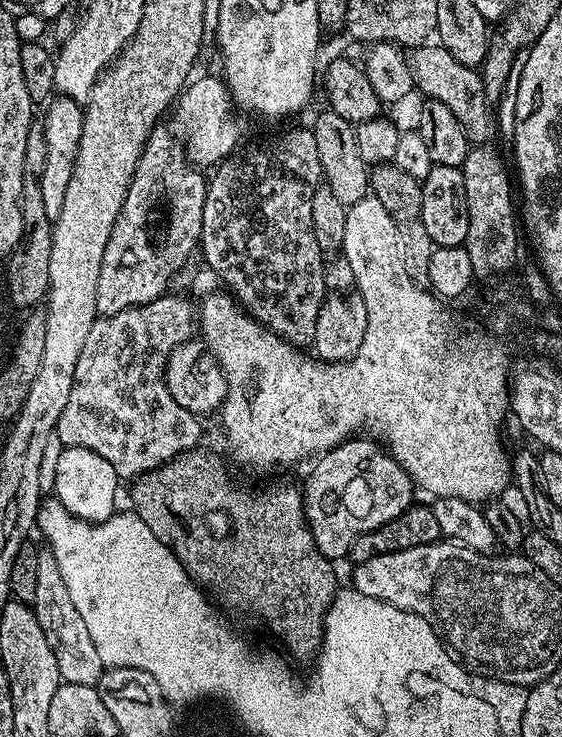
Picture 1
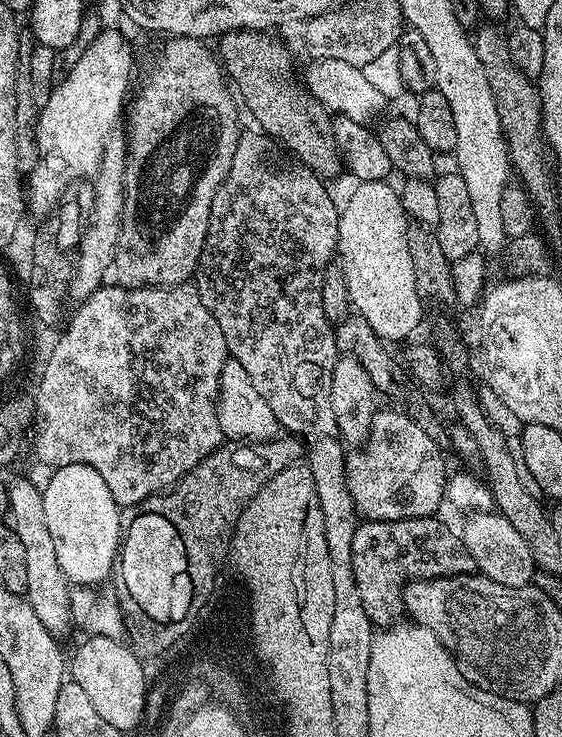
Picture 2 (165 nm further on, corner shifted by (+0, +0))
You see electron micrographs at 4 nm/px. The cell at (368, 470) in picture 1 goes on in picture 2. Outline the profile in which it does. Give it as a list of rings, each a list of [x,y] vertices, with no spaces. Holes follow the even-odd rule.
[[[399,410],[392,412],[377,411],[372,419],[372,432],[368,435],[368,443],[363,450],[347,457],[348,489],[354,498],[354,506],[361,517],[370,520],[405,520],[406,518],[422,518],[436,516],[440,503],[446,500],[446,471],[444,472],[444,456],[441,445],[426,434],[418,422]]]

